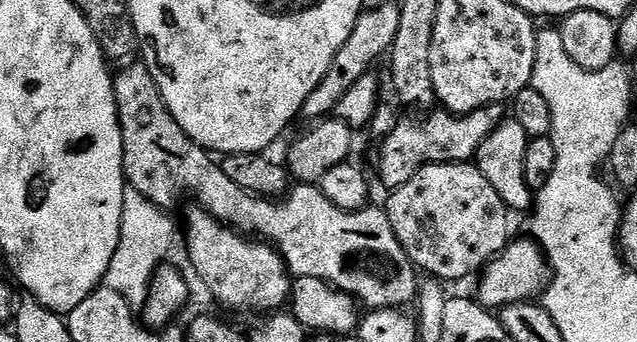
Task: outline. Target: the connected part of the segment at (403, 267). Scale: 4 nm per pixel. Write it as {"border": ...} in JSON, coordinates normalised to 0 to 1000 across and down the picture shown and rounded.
{"border":[[[212,184],[199,202],[184,205],[179,275],[185,357],[192,374],[192,485],[203,550],[220,558],[220,570],[239,582],[239,594],[262,617],[272,614],[272,599],[290,564],[300,564],[316,608],[327,614],[341,646],[347,646],[369,681],[429,716],[443,743],[449,784],[463,813],[482,810],[510,822],[513,833],[554,868],[576,906],[631,904],[644,877],[645,889],[655,871],[659,842],[658,801],[641,757],[634,722],[628,722],[628,699],[622,699],[622,675],[615,675],[615,652],[609,652],[604,608],[576,605],[548,623],[527,605],[527,594],[510,576],[504,550],[493,535],[463,538],[441,582],[405,576],[400,564],[370,547],[370,535],[364,535],[364,523],[352,512],[347,480],[325,439],[316,436],[289,383],[289,371],[276,360],[276,348],[270,348],[270,325],[264,325],[245,254],[245,231],[239,231],[235,199],[226,184]]]}

